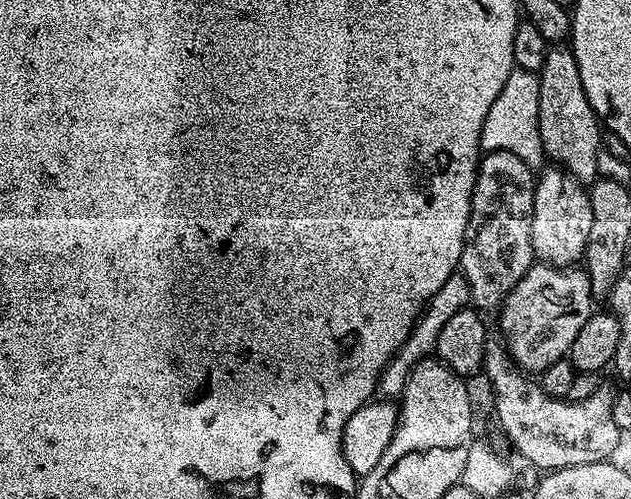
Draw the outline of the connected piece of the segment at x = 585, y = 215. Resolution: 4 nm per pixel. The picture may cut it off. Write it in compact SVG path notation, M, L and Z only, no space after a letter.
M550 164L545 167L537 175L536 181L534 183L534 207L532 208L532 248L534 249L535 259L539 263L545 264L547 266L556 266L559 268L570 268L575 264L581 263L583 261L584 255L586 253L586 245L588 244L588 232L592 228L592 204L590 203L590 196L587 187L583 183L579 182L569 173L569 171L563 169L559 165Z

